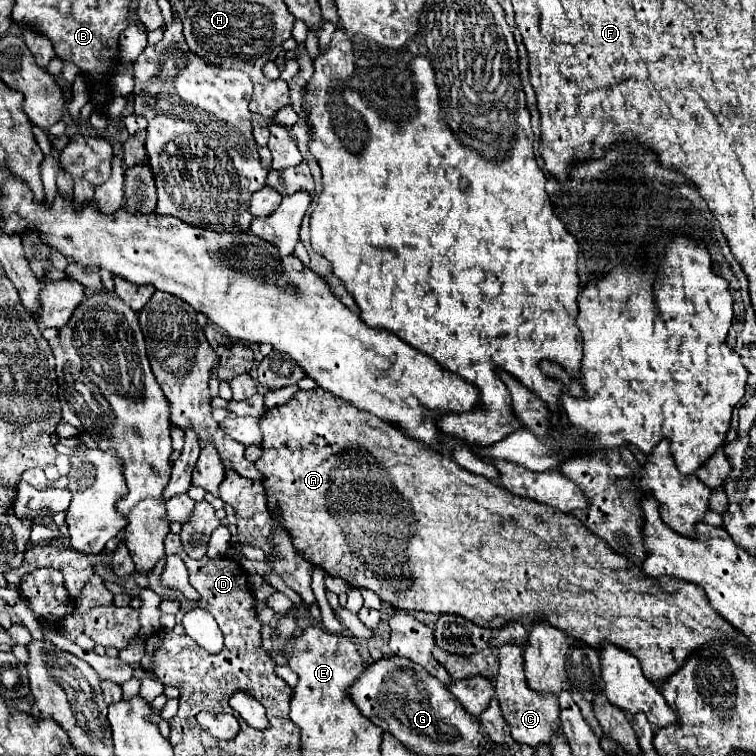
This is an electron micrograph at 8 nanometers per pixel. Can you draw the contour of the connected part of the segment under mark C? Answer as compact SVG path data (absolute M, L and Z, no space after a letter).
M504 644L504 648L498 648L498 660L500 670L496 676L496 700L500 704L502 716L510 726L510 734L518 744L526 744L530 748L538 746L550 746L552 736L562 730L560 724L560 708L556 696L540 696L538 692L532 692L524 680L524 660L520 648L512 648L512 644Z

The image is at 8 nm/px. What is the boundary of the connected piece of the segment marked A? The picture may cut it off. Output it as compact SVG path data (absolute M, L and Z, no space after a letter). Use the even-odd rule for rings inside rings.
M322 388L298 390L298 394L290 402L266 410L266 414L260 418L260 430L262 430L262 458L256 462L256 468L264 478L264 488L266 488L266 496L268 496L268 510L276 518L276 522L292 536L292 544L296 546L296 550L306 560L310 560L312 564L322 568L326 574L346 580L352 588L374 590L382 602L394 606L396 610L458 614L458 616L462 616L482 628L502 628L510 622L528 624L528 628L530 628L532 624L544 620L550 626L566 632L568 636L580 640L582 644L586 644L590 648L600 650L604 644L614 644L616 648L634 654L644 668L644 676L648 676L648 680L654 684L658 684L660 680L666 680L666 676L672 676L676 670L680 670L684 666L686 658L692 652L698 652L712 642L724 640L728 644L750 646L750 642L710 606L708 596L696 584L690 584L686 580L672 578L672 576L660 576L660 578L646 576L638 564L612 552L604 544L604 540L596 538L572 514L564 514L564 512L558 512L556 508L550 508L550 506L526 500L526 498L518 498L518 496L510 494L508 490L498 488L488 478L476 476L472 472L464 472L456 462L452 462L450 456L444 456L444 454L432 450L430 446L404 436L392 424L380 420L378 416L372 416L370 412L362 412L348 402L344 404L344 400L332 396L330 392L324 392ZM376 564L384 564L384 574L376 576L376 572L374 572Z

